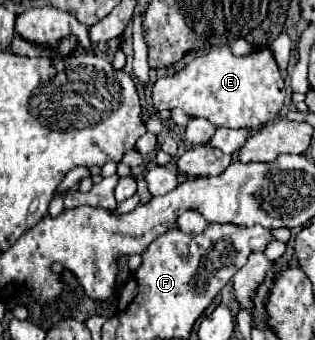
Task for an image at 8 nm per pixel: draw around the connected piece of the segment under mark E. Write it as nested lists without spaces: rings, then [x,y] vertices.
[[[227,46],[213,47],[205,55],[195,57],[181,73],[173,77],[163,77],[153,87],[153,103],[155,109],[175,109],[181,107],[189,117],[205,117],[215,127],[231,129],[248,128],[257,130],[269,121],[273,121],[285,103],[285,81],[279,73],[279,67],[269,51],[269,47],[261,47],[251,55],[235,57]]]

